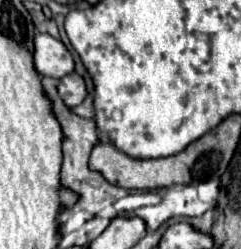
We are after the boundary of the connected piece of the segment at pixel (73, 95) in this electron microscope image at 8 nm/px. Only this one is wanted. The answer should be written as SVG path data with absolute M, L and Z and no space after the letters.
M67 74L67 76L63 76L59 80L57 92L59 92L59 96L63 98L63 102L69 108L75 108L85 98L85 82L83 82L83 78L79 74Z

